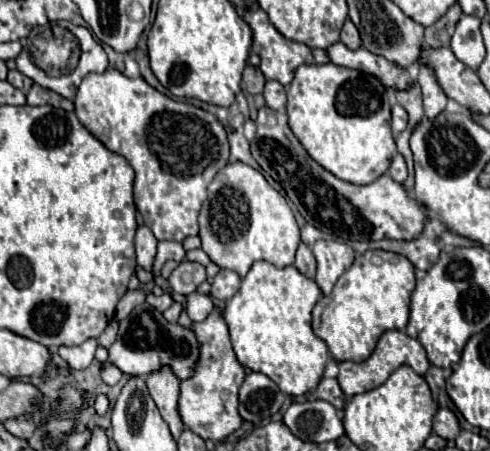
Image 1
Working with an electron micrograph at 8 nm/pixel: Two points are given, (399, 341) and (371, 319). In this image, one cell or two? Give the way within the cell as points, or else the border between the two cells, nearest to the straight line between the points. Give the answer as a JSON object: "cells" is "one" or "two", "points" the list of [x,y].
{"cells":"two","points":[[338,363],[345,360],[356,363],[364,362],[375,351],[379,338],[387,330],[405,331]]}

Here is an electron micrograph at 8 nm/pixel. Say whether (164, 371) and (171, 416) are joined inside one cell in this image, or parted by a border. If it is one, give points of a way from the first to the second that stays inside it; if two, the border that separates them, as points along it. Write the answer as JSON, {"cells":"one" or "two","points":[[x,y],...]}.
{"cells":"one","points":[[164,390]]}

